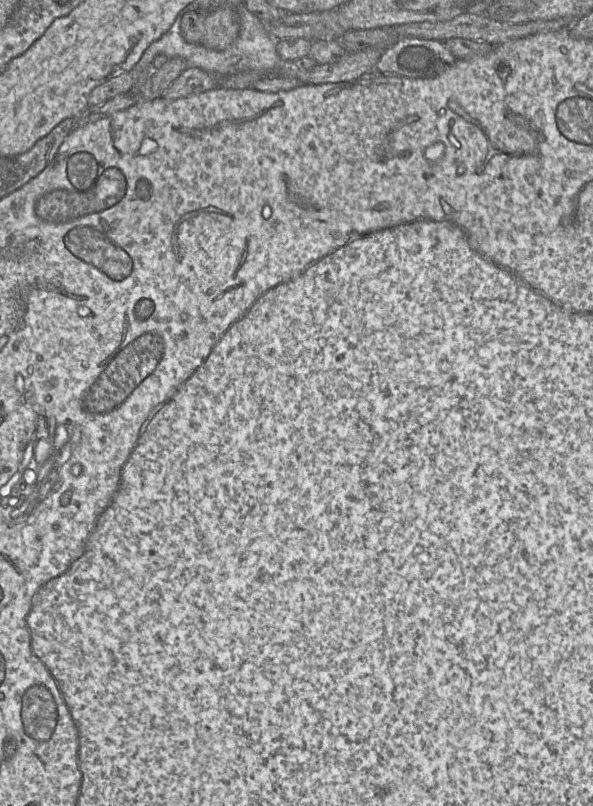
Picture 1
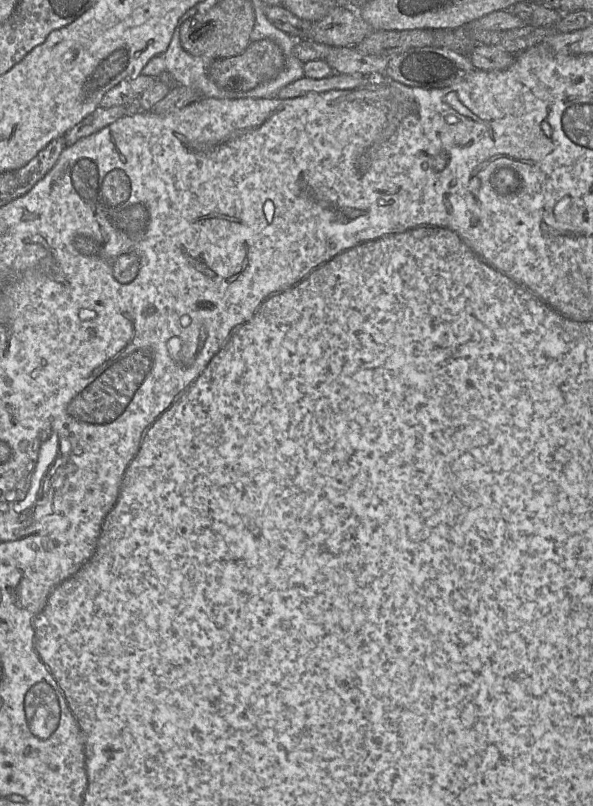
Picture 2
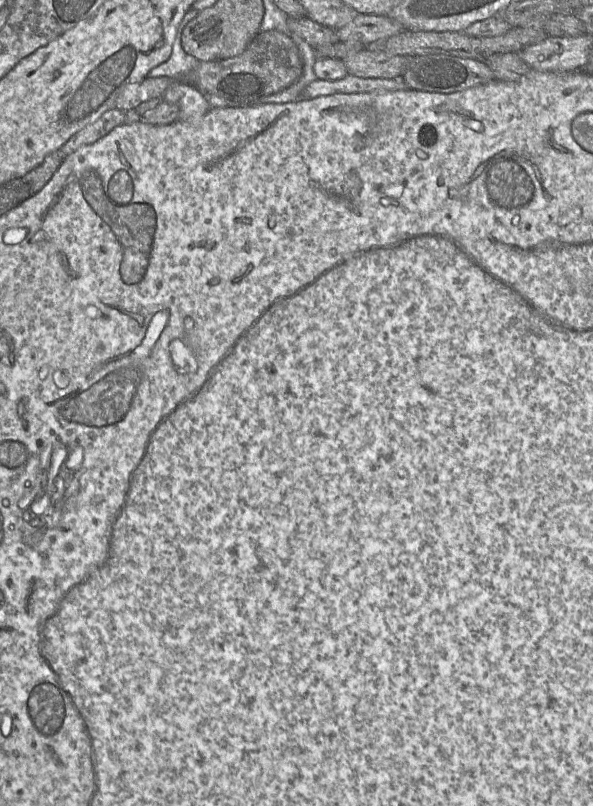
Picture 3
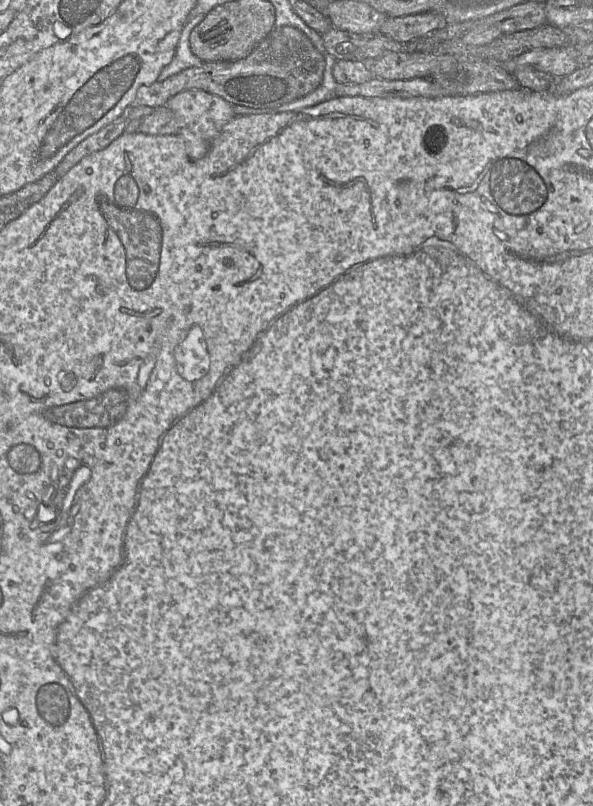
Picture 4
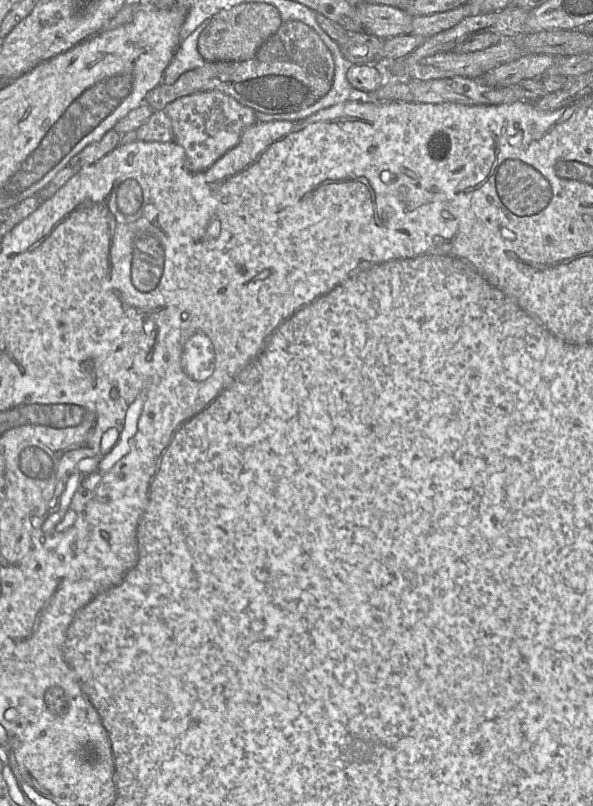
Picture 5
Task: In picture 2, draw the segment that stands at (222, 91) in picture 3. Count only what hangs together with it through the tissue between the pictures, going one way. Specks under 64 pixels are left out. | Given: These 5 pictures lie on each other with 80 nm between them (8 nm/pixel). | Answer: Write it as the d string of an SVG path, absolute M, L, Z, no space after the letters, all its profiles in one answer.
M269 39L250 42L240 54L219 58L212 62L208 74L223 89L245 92L275 77L284 67L285 57L280 47Z

